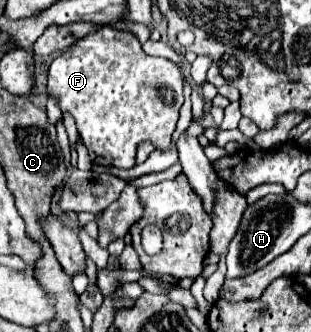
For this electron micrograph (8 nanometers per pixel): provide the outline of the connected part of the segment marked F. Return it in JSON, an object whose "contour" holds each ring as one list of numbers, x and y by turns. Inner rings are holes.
{"contour":[[105,23,99,25,99,31,91,31,91,35,71,43,69,53,61,53,53,59,49,67,47,91,49,97,57,99,63,113,69,113,75,119,79,137,83,139,93,163,131,169,135,165,135,149,139,141,147,139,157,149,169,147,179,109,183,105,183,75,179,65,173,61,147,55,131,31,119,29,115,23]]}

